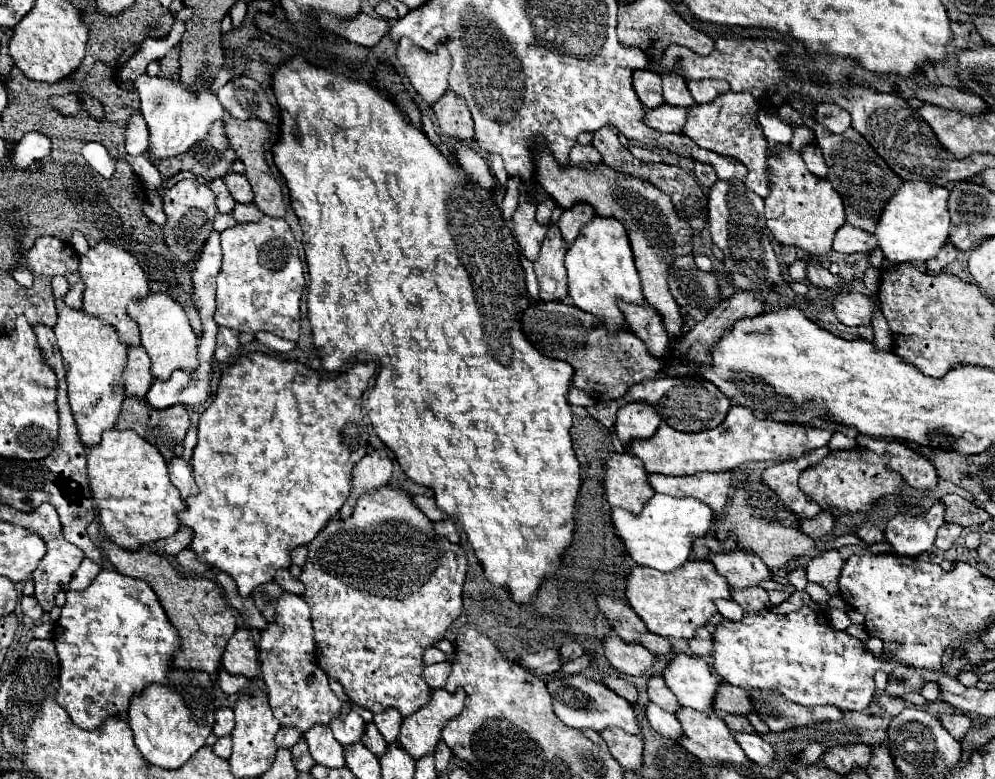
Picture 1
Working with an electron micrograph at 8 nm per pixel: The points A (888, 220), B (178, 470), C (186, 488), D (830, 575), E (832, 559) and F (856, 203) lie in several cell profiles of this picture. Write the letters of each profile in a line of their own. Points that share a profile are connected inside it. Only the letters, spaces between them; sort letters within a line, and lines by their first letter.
A
B C
D E
F

